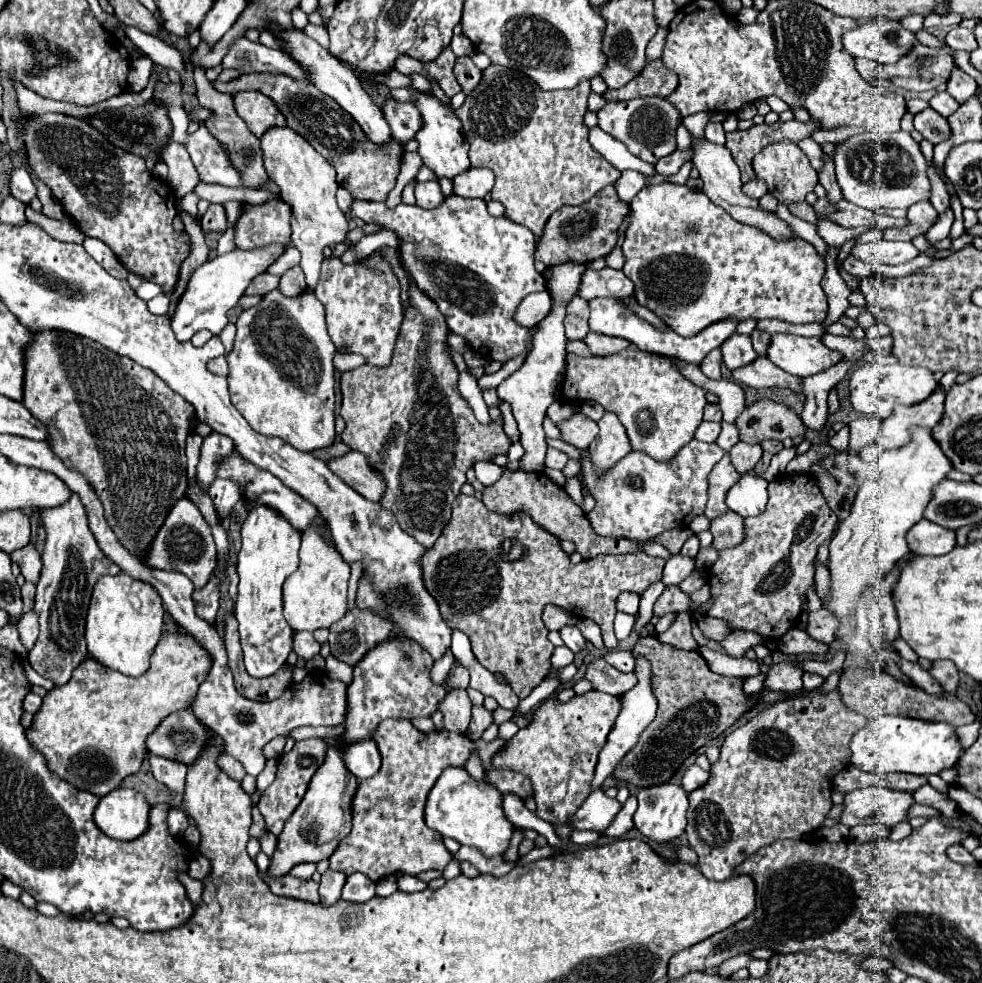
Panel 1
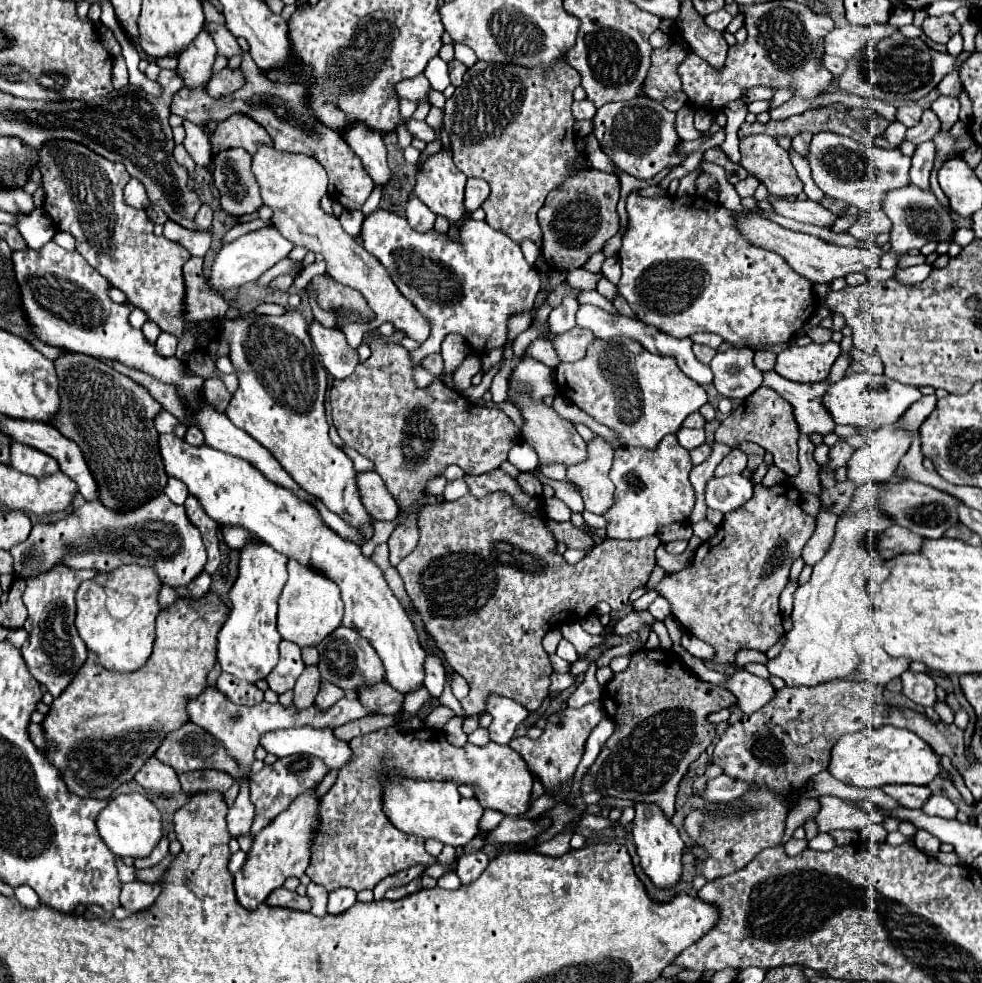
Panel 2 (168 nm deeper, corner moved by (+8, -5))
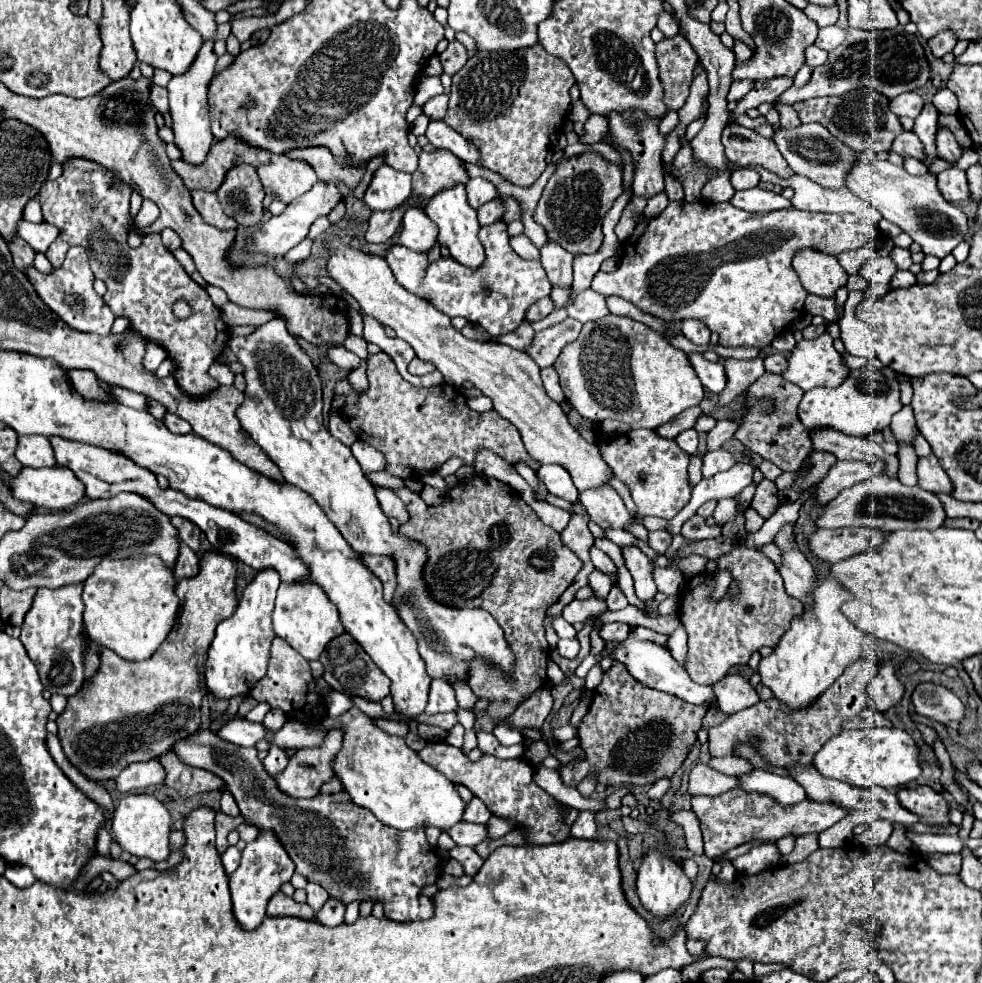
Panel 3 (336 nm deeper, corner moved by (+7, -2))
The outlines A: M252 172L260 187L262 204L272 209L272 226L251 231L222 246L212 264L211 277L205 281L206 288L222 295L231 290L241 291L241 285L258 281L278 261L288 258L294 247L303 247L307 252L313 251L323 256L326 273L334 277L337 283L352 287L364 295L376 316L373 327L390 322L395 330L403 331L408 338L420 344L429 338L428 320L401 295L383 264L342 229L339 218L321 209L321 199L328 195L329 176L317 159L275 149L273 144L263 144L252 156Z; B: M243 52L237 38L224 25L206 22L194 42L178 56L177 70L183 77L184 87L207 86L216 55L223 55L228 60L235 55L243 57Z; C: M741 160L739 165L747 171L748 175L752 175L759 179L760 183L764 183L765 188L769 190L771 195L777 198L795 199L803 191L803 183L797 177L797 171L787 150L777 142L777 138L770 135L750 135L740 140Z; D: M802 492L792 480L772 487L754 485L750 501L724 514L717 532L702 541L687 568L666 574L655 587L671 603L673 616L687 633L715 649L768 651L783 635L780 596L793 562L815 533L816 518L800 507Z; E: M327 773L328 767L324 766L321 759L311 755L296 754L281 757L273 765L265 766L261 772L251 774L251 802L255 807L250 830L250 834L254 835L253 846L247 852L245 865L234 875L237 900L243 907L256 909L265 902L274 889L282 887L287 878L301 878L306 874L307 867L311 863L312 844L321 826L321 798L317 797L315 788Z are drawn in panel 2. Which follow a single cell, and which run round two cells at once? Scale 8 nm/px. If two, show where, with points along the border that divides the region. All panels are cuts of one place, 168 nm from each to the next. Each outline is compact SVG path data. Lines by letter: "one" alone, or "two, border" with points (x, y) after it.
A: two, border (271, 226), (283, 236), (294, 246)
B: two, border (205, 27), (210, 31), (216, 54)
C: one
D: one
E: two, border (315, 787), (313, 786), (301, 792), (277, 816), (254, 835)

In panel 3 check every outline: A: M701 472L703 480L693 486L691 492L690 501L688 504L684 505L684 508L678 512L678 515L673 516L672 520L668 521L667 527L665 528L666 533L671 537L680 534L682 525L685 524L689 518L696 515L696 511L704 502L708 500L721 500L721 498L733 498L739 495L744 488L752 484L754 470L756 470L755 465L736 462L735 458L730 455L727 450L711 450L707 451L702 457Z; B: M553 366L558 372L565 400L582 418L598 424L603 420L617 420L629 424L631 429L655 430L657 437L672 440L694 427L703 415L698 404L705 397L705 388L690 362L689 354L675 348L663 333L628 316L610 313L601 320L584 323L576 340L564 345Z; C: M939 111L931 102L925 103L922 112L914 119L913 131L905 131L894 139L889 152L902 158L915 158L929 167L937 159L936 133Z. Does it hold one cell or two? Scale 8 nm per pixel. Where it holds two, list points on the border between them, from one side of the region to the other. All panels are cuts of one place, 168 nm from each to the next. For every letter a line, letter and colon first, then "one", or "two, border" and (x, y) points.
A: two, border (737, 462), (729, 468), (715, 473), (710, 478), (703, 478)
B: two, border (697, 406), (693, 405), (680, 411), (665, 423), (662, 423), (656, 430)
C: two, border (913, 130), (927, 154), (923, 161)

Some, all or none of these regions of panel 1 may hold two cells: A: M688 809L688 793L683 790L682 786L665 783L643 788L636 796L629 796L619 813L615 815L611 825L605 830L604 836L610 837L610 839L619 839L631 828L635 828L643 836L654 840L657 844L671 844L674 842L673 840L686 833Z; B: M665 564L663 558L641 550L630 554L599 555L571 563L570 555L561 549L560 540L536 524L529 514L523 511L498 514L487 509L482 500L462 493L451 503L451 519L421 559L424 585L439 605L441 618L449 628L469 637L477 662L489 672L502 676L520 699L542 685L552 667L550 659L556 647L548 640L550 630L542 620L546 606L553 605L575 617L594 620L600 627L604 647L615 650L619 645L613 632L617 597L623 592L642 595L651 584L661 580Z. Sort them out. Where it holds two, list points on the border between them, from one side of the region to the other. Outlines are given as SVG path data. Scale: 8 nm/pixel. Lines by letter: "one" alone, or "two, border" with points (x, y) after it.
A: two, border (636, 796), (637, 806), (632, 816), (634, 827)
B: one

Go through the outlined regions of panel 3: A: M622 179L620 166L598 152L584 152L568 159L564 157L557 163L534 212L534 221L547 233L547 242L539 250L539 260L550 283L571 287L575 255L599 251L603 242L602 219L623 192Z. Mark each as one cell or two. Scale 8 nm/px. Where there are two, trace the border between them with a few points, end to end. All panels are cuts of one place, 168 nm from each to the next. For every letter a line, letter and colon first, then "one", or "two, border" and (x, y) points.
A: two, border (547, 237), (557, 241), (574, 255)

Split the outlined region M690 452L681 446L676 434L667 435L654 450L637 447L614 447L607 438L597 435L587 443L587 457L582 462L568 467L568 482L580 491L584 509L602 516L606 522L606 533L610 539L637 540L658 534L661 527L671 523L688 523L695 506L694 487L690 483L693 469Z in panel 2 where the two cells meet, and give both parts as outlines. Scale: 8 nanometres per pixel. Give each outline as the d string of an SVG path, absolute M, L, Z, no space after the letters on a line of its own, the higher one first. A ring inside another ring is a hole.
M676 434L667 435L654 450L637 447L616 448L615 458L610 470L614 484L614 500L611 507L604 512L606 533L610 539L637 540L658 534L661 527L671 523L688 523L695 506L694 487L690 483L690 472L693 469L690 452L681 446Z
M597 435L587 443L587 457L582 462L568 467L568 482L580 491L584 509L603 516L614 500L615 487L610 470L616 447L607 438Z

